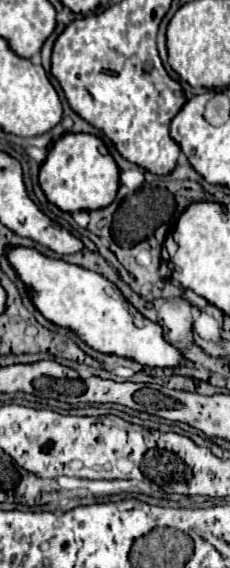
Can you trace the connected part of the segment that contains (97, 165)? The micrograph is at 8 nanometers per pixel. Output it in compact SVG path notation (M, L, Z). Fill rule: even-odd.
M65 133L57 139L39 169L39 185L45 197L61 211L91 211L107 207L119 187L119 167L105 143L91 133Z

